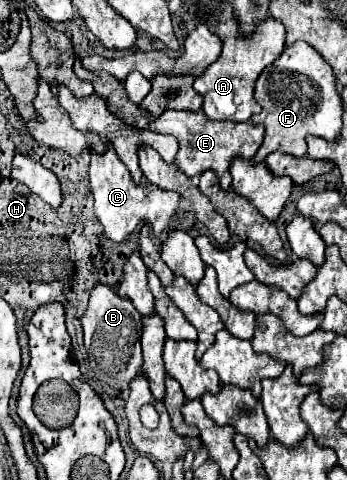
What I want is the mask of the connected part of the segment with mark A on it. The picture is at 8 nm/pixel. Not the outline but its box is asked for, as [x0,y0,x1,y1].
[193,17,285,121]

